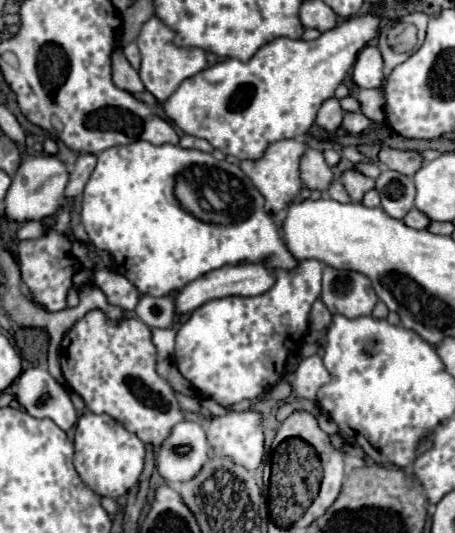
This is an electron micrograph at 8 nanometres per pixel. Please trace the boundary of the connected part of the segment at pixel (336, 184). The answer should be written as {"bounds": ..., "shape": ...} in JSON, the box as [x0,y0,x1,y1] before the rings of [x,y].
{"bounds":[327,180,351,202],"shape":[[[333,180],[333,182],[331,182],[331,186],[327,188],[327,194],[329,194],[333,200],[337,200],[337,202],[351,202],[349,196],[347,196],[347,192],[345,192],[345,188],[343,188],[343,184],[341,184],[339,180]]]}

